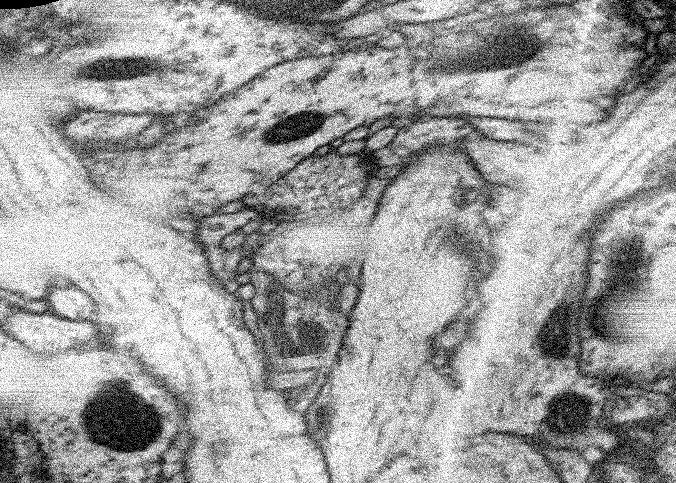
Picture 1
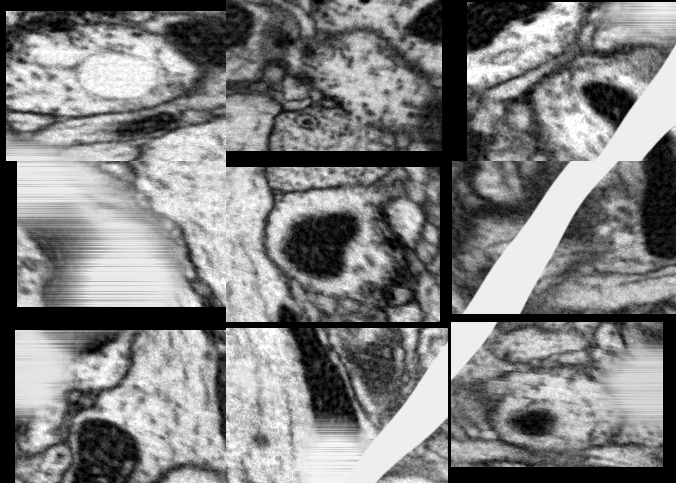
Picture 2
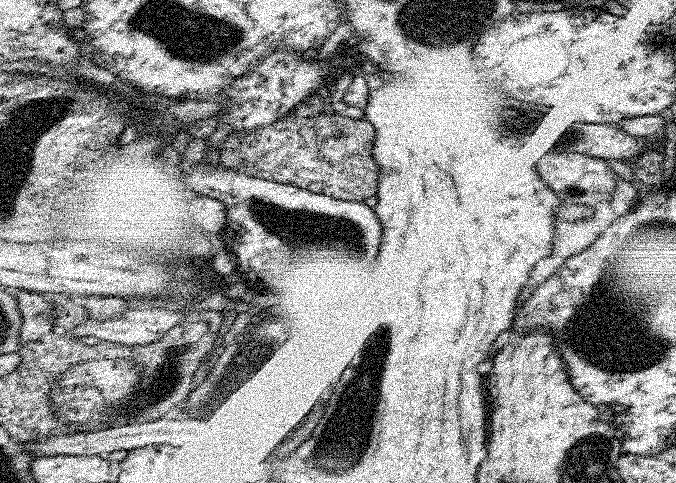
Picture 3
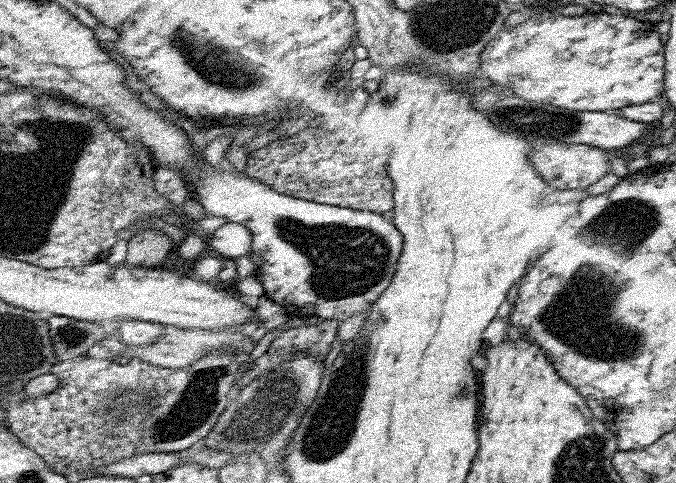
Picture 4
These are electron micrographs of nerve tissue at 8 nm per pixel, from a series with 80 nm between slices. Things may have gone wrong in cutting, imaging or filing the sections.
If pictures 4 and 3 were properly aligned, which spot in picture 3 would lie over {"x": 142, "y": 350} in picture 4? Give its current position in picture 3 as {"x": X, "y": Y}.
{"x": 114, "y": 329}

